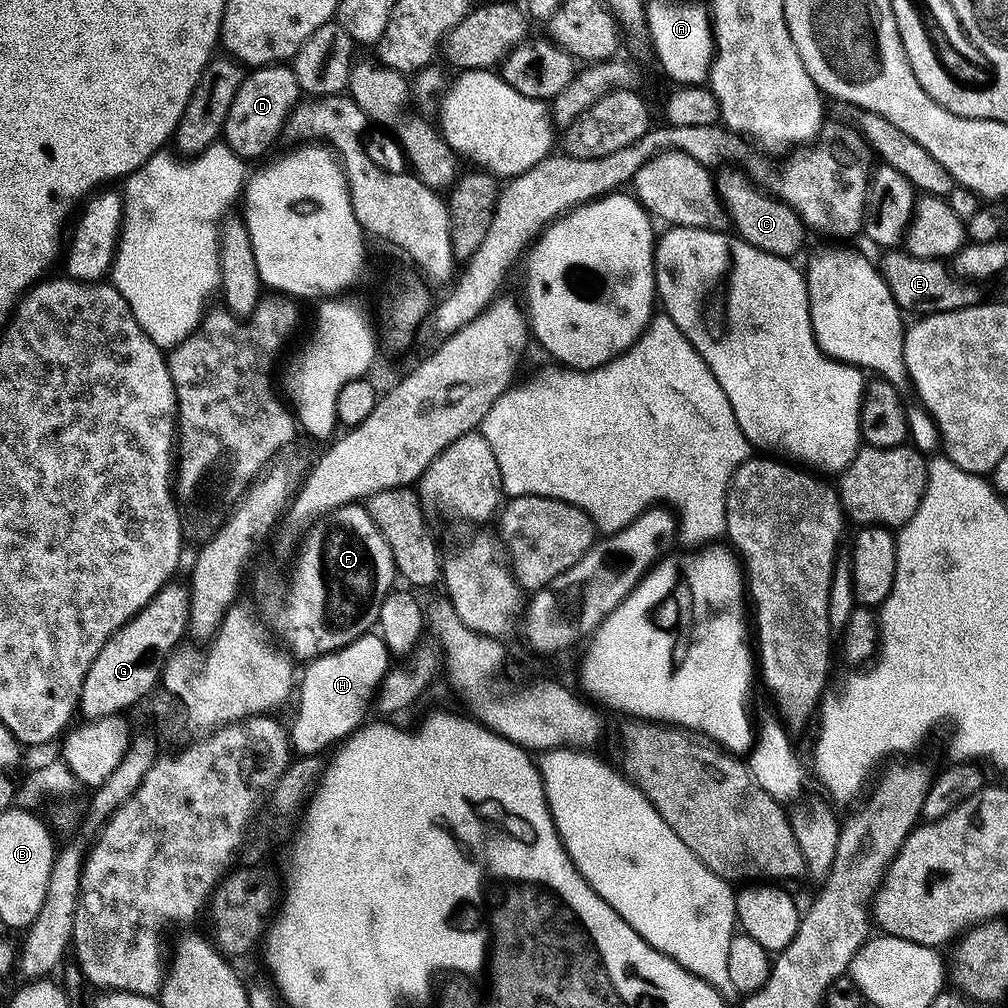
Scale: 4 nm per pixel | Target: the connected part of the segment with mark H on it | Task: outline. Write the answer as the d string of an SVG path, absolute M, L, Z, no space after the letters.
M369 634L360 636L354 642L347 644L330 655L320 656L305 665L302 680L298 682L298 712L294 724L289 727L289 736L292 739L292 749L299 756L315 756L326 752L330 744L337 745L347 739L357 728L361 727L367 719L368 708L371 709L375 695L379 691L381 682L387 676L392 656L387 648L385 637Z

